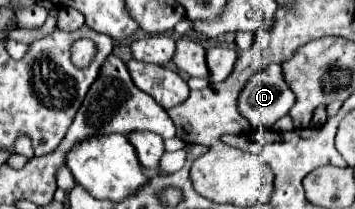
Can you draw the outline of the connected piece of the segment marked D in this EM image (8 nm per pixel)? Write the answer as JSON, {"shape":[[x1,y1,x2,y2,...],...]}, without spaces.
{"shape":[[267,65,253,75,239,93,239,113,255,127,273,127,293,107,295,95,287,87,279,65]]}

